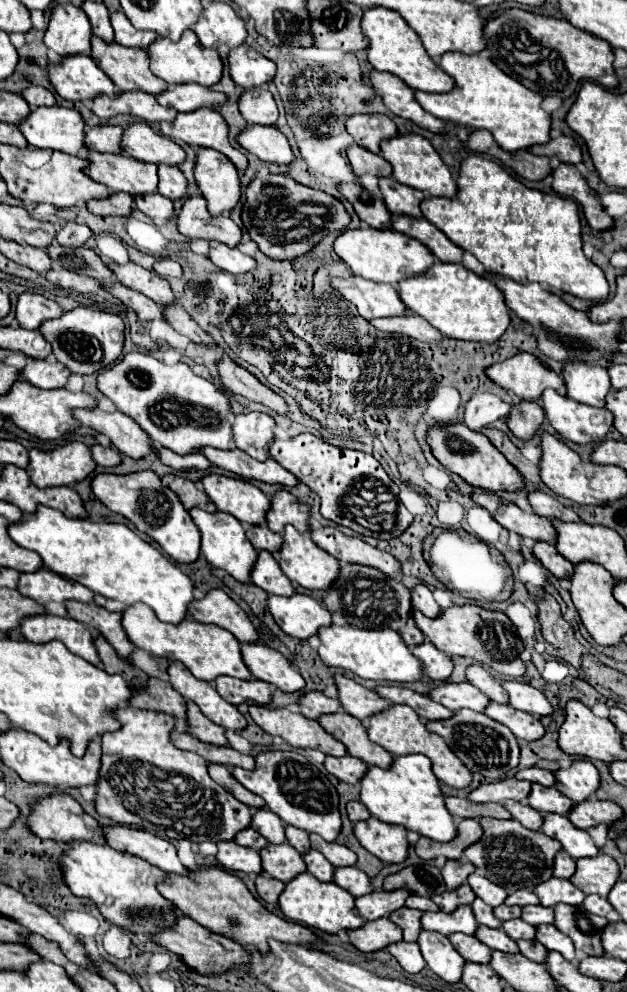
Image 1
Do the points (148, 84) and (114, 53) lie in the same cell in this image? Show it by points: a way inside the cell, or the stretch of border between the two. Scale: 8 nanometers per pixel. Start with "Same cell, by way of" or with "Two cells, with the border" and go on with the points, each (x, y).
Same cell, by way of (130, 70)

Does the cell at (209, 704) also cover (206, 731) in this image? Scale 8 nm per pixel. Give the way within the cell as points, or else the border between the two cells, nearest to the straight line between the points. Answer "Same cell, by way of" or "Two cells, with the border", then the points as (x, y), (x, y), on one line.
Two cells, with the border (187, 700), (195, 702), (206, 718), (209, 718), (212, 722), (219, 724), (225, 729)

